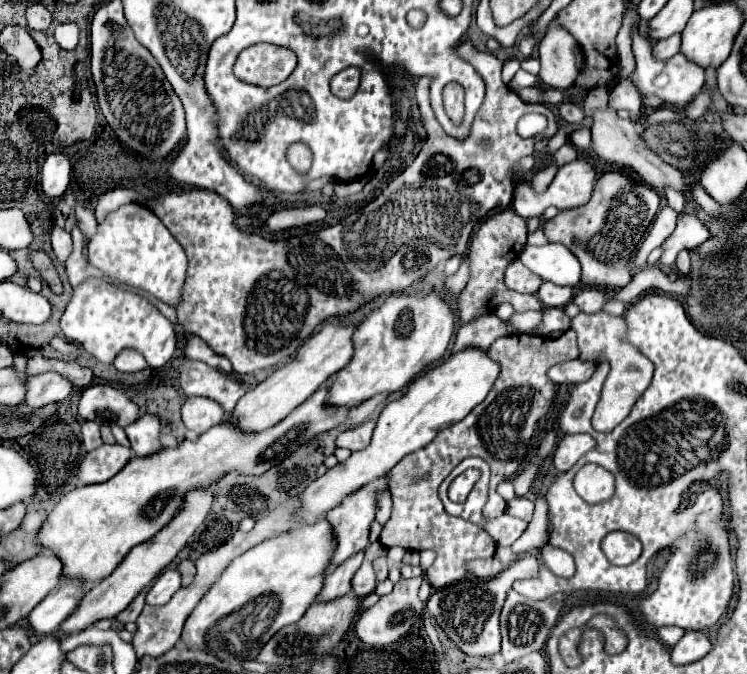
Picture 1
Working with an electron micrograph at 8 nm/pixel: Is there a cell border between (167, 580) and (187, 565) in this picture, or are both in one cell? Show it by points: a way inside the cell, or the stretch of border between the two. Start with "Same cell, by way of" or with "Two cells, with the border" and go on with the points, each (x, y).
Two cells, with the border (173, 566), (177, 569), (177, 572), (180, 572), (182, 587)

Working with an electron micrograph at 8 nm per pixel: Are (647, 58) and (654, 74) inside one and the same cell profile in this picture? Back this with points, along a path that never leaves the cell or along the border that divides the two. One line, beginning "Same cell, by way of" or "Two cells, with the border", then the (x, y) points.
Same cell, by way of (651, 66)

